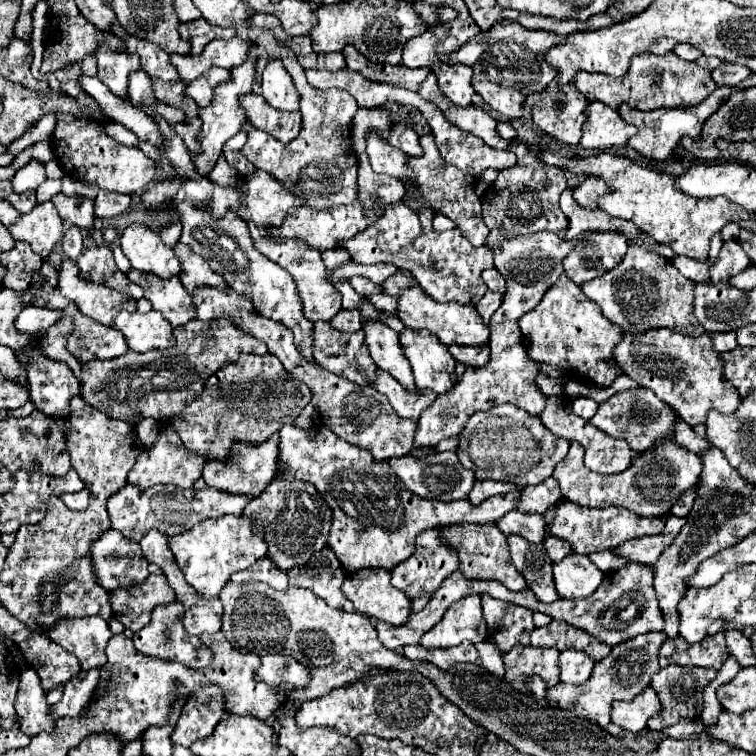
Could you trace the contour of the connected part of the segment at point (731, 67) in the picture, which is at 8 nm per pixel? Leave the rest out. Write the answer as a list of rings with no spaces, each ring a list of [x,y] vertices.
[[[726,61],[720,63],[720,67],[716,67],[716,69],[712,71],[712,77],[714,77],[714,81],[716,81],[718,85],[730,85],[730,87],[742,83],[742,81],[748,79],[750,75],[752,75],[750,69],[746,69],[746,67],[742,67],[742,65],[736,65],[736,63],[726,63]]]

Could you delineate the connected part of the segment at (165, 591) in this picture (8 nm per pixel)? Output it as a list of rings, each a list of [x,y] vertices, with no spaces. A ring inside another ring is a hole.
[[[150,575],[142,585],[134,589],[112,591],[112,611],[116,619],[130,631],[140,631],[148,625],[150,613],[160,603],[172,603],[176,599],[172,587],[164,575]]]

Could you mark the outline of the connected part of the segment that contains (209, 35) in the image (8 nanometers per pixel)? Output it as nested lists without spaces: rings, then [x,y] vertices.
[[[198,19],[198,21],[190,23],[190,25],[180,25],[180,37],[182,37],[184,41],[190,41],[190,45],[192,45],[190,55],[202,53],[204,45],[210,43],[212,39],[218,39],[218,37],[230,39],[230,37],[234,37],[234,35],[236,35],[234,29],[214,27],[214,25],[210,25],[206,19]]]

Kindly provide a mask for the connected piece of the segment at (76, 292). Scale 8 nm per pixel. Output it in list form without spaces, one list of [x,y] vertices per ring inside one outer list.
[[[70,259],[62,261],[58,287],[60,287],[60,293],[70,301],[74,301],[84,315],[88,315],[90,319],[106,327],[114,327],[116,313],[124,309],[130,313],[136,311],[136,301],[130,295],[122,291],[114,291],[106,285],[80,279],[78,265],[70,263]]]

